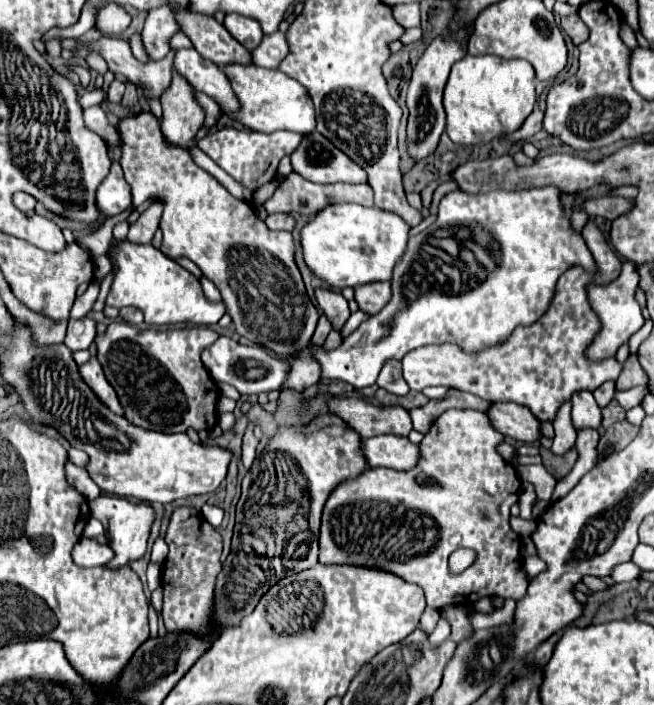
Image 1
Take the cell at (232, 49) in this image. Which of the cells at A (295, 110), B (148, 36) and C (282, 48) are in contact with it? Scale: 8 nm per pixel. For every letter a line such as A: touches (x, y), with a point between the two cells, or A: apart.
A: touches (238, 63)
B: touches (175, 18)
C: touches (252, 57)

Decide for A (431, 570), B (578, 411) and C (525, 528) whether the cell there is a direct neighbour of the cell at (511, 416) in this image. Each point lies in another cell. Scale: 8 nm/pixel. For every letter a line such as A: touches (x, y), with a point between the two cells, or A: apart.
A: touches (493, 425)
B: apart
C: apart

